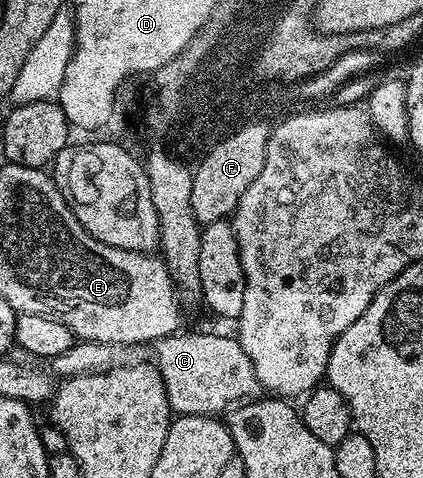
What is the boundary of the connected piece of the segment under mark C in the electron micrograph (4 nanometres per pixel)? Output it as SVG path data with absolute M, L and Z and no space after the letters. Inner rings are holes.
M176 333L166 335L154 344L155 368L161 373L167 400L172 412L180 415L210 415L219 417L228 409L250 400L260 394L261 388L257 381L257 373L253 373L253 365L249 357L245 357L245 349L241 349L238 338L227 335L183 335Z

